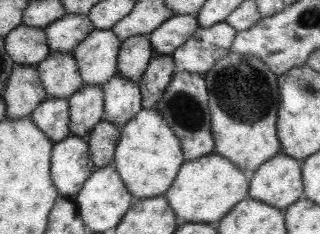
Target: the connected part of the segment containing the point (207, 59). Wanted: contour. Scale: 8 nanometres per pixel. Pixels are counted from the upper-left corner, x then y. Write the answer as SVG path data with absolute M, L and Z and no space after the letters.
M225 21L209 28L199 27L181 46L173 50L171 60L175 71L203 74L219 58L229 54L229 48L235 36Z

